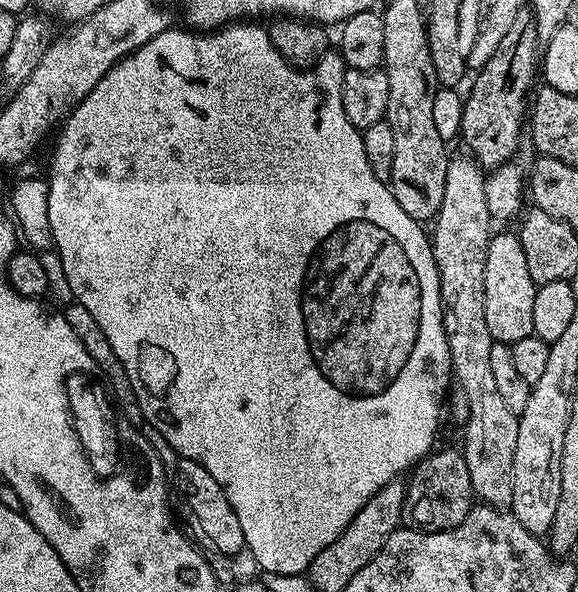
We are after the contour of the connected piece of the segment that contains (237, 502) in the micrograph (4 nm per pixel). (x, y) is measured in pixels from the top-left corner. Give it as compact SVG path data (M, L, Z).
M237 21L237 22L234 22L234 23L229 23L229 24L228 24L228 26L227 26L227 27L222 27L222 28L219 28L219 29L217 29L217 30L215 30L215 31L210 31L210 32L207 32L207 33L201 33L201 32L199 32L199 31L197 31L197 30L195 30L195 29L183 29L183 30L184 30L184 31L176 31L176 30L177 30L177 29L169 29L169 30L167 30L167 31L163 31L163 32L162 32L162 33L158 33L158 37L154 37L154 38L153 38L153 39L151 39L151 40L150 40L150 41L146 41L146 45L142 45L142 46L141 46L141 47L140 47L140 48L138 48L138 50L137 50L137 51L132 51L132 52L130 52L130 54L129 54L129 55L128 55L128 56L126 56L126 58L125 58L125 59L120 59L120 60L119 60L119 61L118 61L118 62L117 62L117 63L116 63L116 64L114 64L114 66L113 66L113 67L112 67L112 68L110 68L110 69L109 69L109 71L108 71L108 72L107 72L107 73L106 73L106 75L105 75L105 76L104 76L104 77L102 77L102 81L98 81L98 85L94 85L94 89L90 89L90 93L89 93L89 94L88 94L88 96L87 96L87 97L86 97L86 98L85 98L85 99L81 99L81 100L79 100L79 102L77 102L77 103L76 103L76 104L75 104L75 106L73 106L73 107L72 107L72 108L71 108L71 110L69 110L69 112L68 112L68 114L67 114L67 116L66 116L66 118L65 118L65 119L64 119L64 120L63 120L63 123L62 123L62 126L64 126L64 128L62 128L62 129L61 129L61 131L60 131L60 136L58 136L58 137L57 137L57 139L56 139L56 148L54 148L54 149L53 149L53 151L52 151L52 164L50 164L50 165L49 165L49 167L48 167L48 175L47 175L47 174L46 174L46 182L47 182L47 184L48 184L48 217L49 217L49 219L50 219L50 233L51 233L51 234L52 234L52 247L53 247L53 248L54 248L54 252L55 252L55 251L56 251L56 255L57 255L57 257L58 257L58 258L60 258L60 267L61 267L61 269L62 269L62 270L64 270L64 279L65 279L65 281L66 281L66 282L68 282L68 287L69 287L69 289L70 289L70 290L72 290L72 296L71 296L71 298L72 298L72 299L73 299L73 300L75 300L75 302L78 302L78 303L81 303L81 305L83 305L83 307L84 307L84 308L86 308L86 310L88 310L88 311L89 311L89 313L90 313L90 317L94 317L94 321L98 321L98 326L99 326L99 327L101 327L101 328L102 328L102 333L106 333L106 341L110 341L110 349L114 349L114 357L118 357L118 361L119 361L119 362L120 362L120 363L122 363L122 364L123 364L123 365L124 365L124 379L125 379L125 380L126 380L126 381L127 381L127 383L128 383L128 382L129 382L129 383L130 383L130 384L132 384L132 391L133 391L133 393L134 393L134 394L136 394L136 401L137 401L137 403L138 403L138 404L139 404L139 405L140 405L140 411L141 411L141 413L142 413L142 414L144 414L144 419L145 419L145 420L144 420L144 421L143 421L143 422L144 422L144 423L145 423L145 424L147 424L147 426L149 426L149 427L153 427L153 428L154 428L154 429L158 429L158 433L162 433L162 437L163 437L163 438L164 438L164 440L165 440L165 441L167 441L167 442L168 442L168 443L169 443L169 444L170 444L170 446L172 446L172 447L173 447L173 449L174 449L174 450L176 450L176 454L177 454L177 456L179 456L179 458L181 458L181 459L189 459L189 460L190 460L190 461L194 461L194 462L195 462L195 463L197 463L197 464L198 464L198 465L202 465L202 469L206 469L206 473L210 473L210 477L214 477L214 481L218 481L218 485L222 485L222 493L226 493L226 501L230 501L230 505L231 505L231 506L232 506L232 508L233 508L233 509L234 509L234 513L235 513L235 514L236 514L236 516L237 516L237 517L238 517L238 521L239 521L239 522L240 522L240 523L241 523L241 525L242 525L242 537L243 537L243 538L244 538L244 545L245 545L245 548L246 548L246 551L247 551L247 554L249 554L249 553L250 553L250 554L252 554L252 559L253 559L253 561L254 561L254 562L256 562L256 563L257 563L257 565L258 565L258 566L260 566L260 567L261 567L261 569L262 569L262 570L261 570L261 572L264 572L264 573L267 573L267 574L270 574L270 575L304 575L304 574L305 574L305 572L307 572L307 569L308 569L308 566L310 566L310 565L311 565L311 562L312 562L312 561L314 561L314 557L316 557L316 556L317 556L317 555L318 555L318 553L320 553L320 552L321 552L321 551L322 551L322 550L324 550L324 549L326 549L326 547L327 547L327 546L328 546L328 545L330 545L330 544L331 544L331 543L332 543L332 542L333 542L333 541L334 541L334 540L335 540L335 539L336 539L336 538L337 538L337 537L339 537L339 535L340 535L340 534L342 534L342 532L343 532L343 531L344 531L344 530L345 530L345 529L346 529L346 528L347 528L347 526L348 526L348 525L350 525L350 521L352 521L352 520L354 520L354 517L355 517L355 515L356 515L356 514L358 514L358 512L359 512L359 510L360 510L360 509L362 509L362 507L363 507L363 506L364 506L364 505L366 505L366 503L367 503L367 502L368 502L368 501L370 501L370 499L371 499L371 498L372 498L372 497L374 497L374 496L375 496L375 495L377 495L377 493L379 493L379 491L380 491L380 490L381 490L381 489L383 489L383 487L384 487L384 486L386 486L386 484L388 484L388 483L389 483L389 482L391 482L391 481L392 481L392 480L395 480L395 479L396 479L396 478L397 478L397 477L400 477L400 476L403 476L403 475L404 475L404 474L402 474L402 473L403 473L403 471L404 471L404 470L406 470L406 471L405 471L405 472L407 472L407 471L408 471L408 470L409 470L409 468L411 468L411 467L412 467L412 466L413 466L413 465L415 465L415 464L417 464L417 463L419 463L419 462L420 462L420 460L421 460L421 459L423 459L423 458L424 458L424 456L425 456L425 455L427 455L427 454L429 454L429 452L431 452L431 451L432 451L432 450L433 450L433 447L434 447L434 444L432 444L432 442L434 442L434 441L435 441L435 439L436 439L436 426L438 426L438 425L439 425L439 423L440 423L440 402L442 402L442 401L443 401L443 399L444 399L444 394L446 394L446 393L447 393L447 391L448 391L448 383L449 383L449 387L450 387L450 384L451 384L451 383L452 383L452 382L453 382L453 379L454 379L454 377L453 377L453 375L452 375L452 373L451 373L451 370L452 370L452 362L451 362L451 361L450 361L450 345L449 345L449 344L448 344L448 342L447 342L447 341L446 341L446 333L445 333L445 332L444 332L444 309L443 309L443 307L441 307L441 306L440 306L440 278L439 278L439 277L438 277L438 269L437 269L437 268L436 268L436 262L435 262L435 261L434 261L434 253L433 253L433 252L432 252L432 245L431 245L431 242L430 242L430 235L429 235L429 232L428 232L428 231L427 231L427 230L425 230L425 228L424 228L424 231L423 231L423 229L422 229L422 228L420 228L420 227L423 227L423 226L421 226L421 224L420 224L420 223L419 223L419 222L417 222L417 220L415 220L415 219L411 219L411 217L410 217L410 216L408 216L408 214L407 214L407 213L406 213L406 209L402 209L402 205L398 205L398 201L397 201L397 200L396 200L396 198L395 198L395 197L394 197L394 193L393 193L393 192L392 192L392 189L391 189L391 186L389 186L389 184L388 184L388 183L383 183L383 182L382 182L382 181L378 181L378 177L374 177L374 169L370 169L370 161L366 161L366 149L362 149L362 134L361 134L361 132L360 132L360 131L359 131L359 130L358 130L358 128L357 128L357 127L355 127L355 126L354 126L354 125L350 125L350 121L349 121L349 120L348 120L348 118L347 118L347 117L346 117L346 109L342 109L342 77L343 77L343 76L344 76L344 73L345 73L345 70L346 70L346 68L345 68L345 66L344 66L344 58L342 58L342 56L340 56L340 52L339 52L339 50L336 50L336 49L329 49L329 50L328 50L328 52L327 52L327 53L325 53L325 55L324 55L324 57L323 57L323 59L319 59L319 61L318 61L318 62L317 62L317 63L316 63L316 66L315 66L315 67L313 67L313 68L311 68L311 69L301 69L301 68L299 68L299 67L291 67L291 65L290 65L290 64L289 64L289 63L288 63L288 62L287 62L287 61L285 61L285 60L284 60L284 58L283 58L283 57L282 57L282 53L278 53L278 49L274 49L274 45L273 45L273 44L272 44L272 42L271 42L271 41L270 41L270 37L269 37L269 36L268 36L268 29L267 29L267 26L264 26L264 25L261 25L261 27L259 27L259 26L260 26L260 25L261 25L261 24L260 24L260 23L259 23L259 22L256 22L256 21Z

